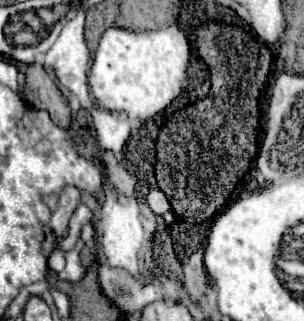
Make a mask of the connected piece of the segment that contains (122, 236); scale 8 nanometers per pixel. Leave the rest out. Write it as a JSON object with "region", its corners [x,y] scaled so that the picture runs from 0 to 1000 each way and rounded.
{"region":[[[359,598],[332,623],[332,660],[319,692],[319,766],[332,773],[339,810],[365,829],[418,835],[424,847],[457,847],[457,773],[470,760],[470,704],[457,679],[457,648],[438,623],[398,623],[385,604]]]}

